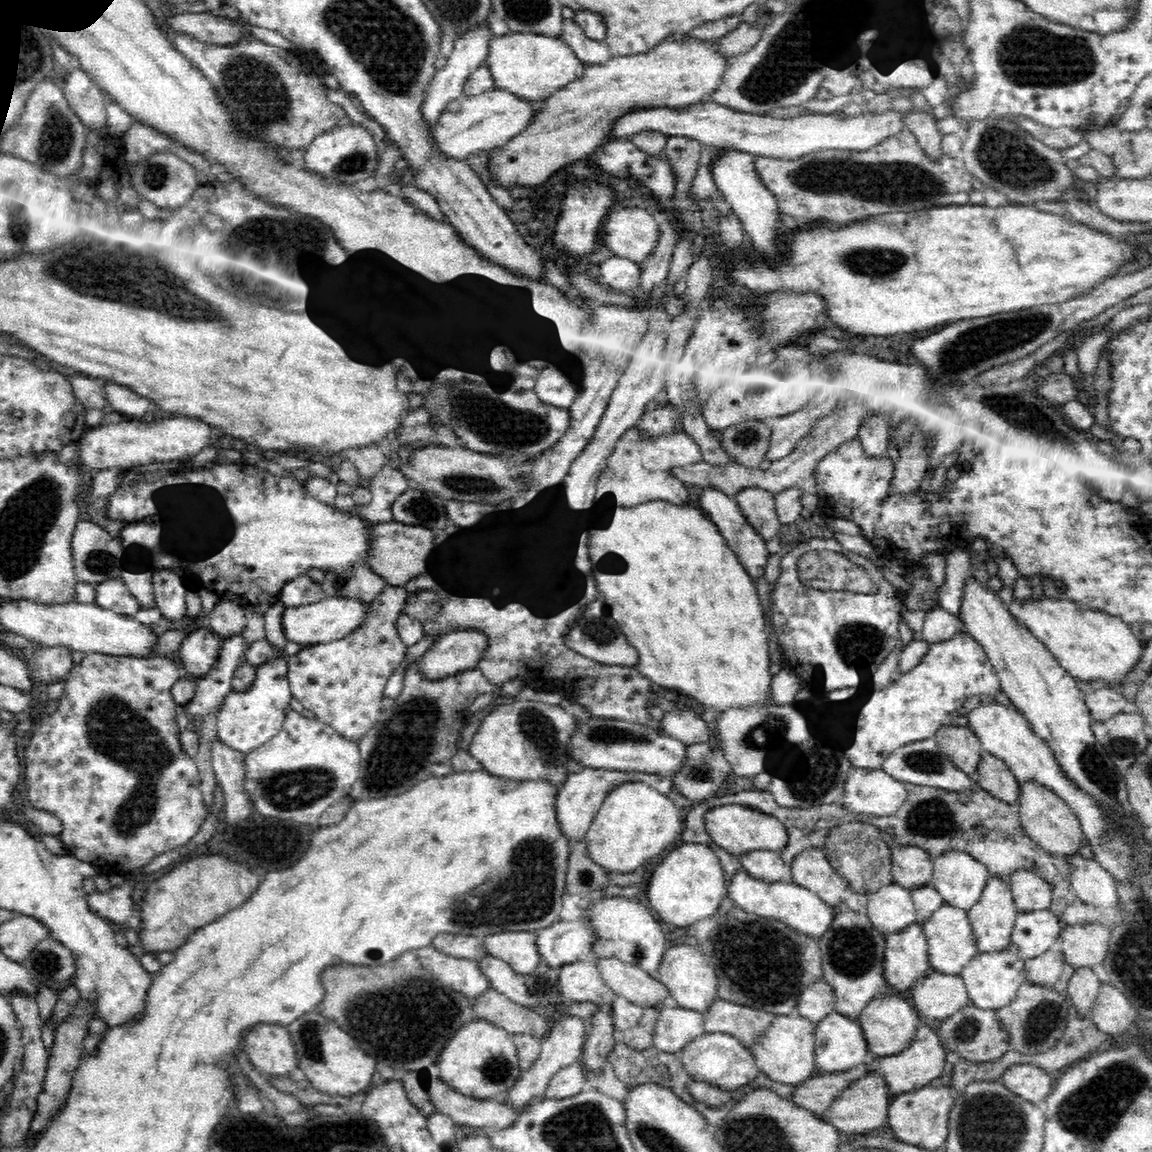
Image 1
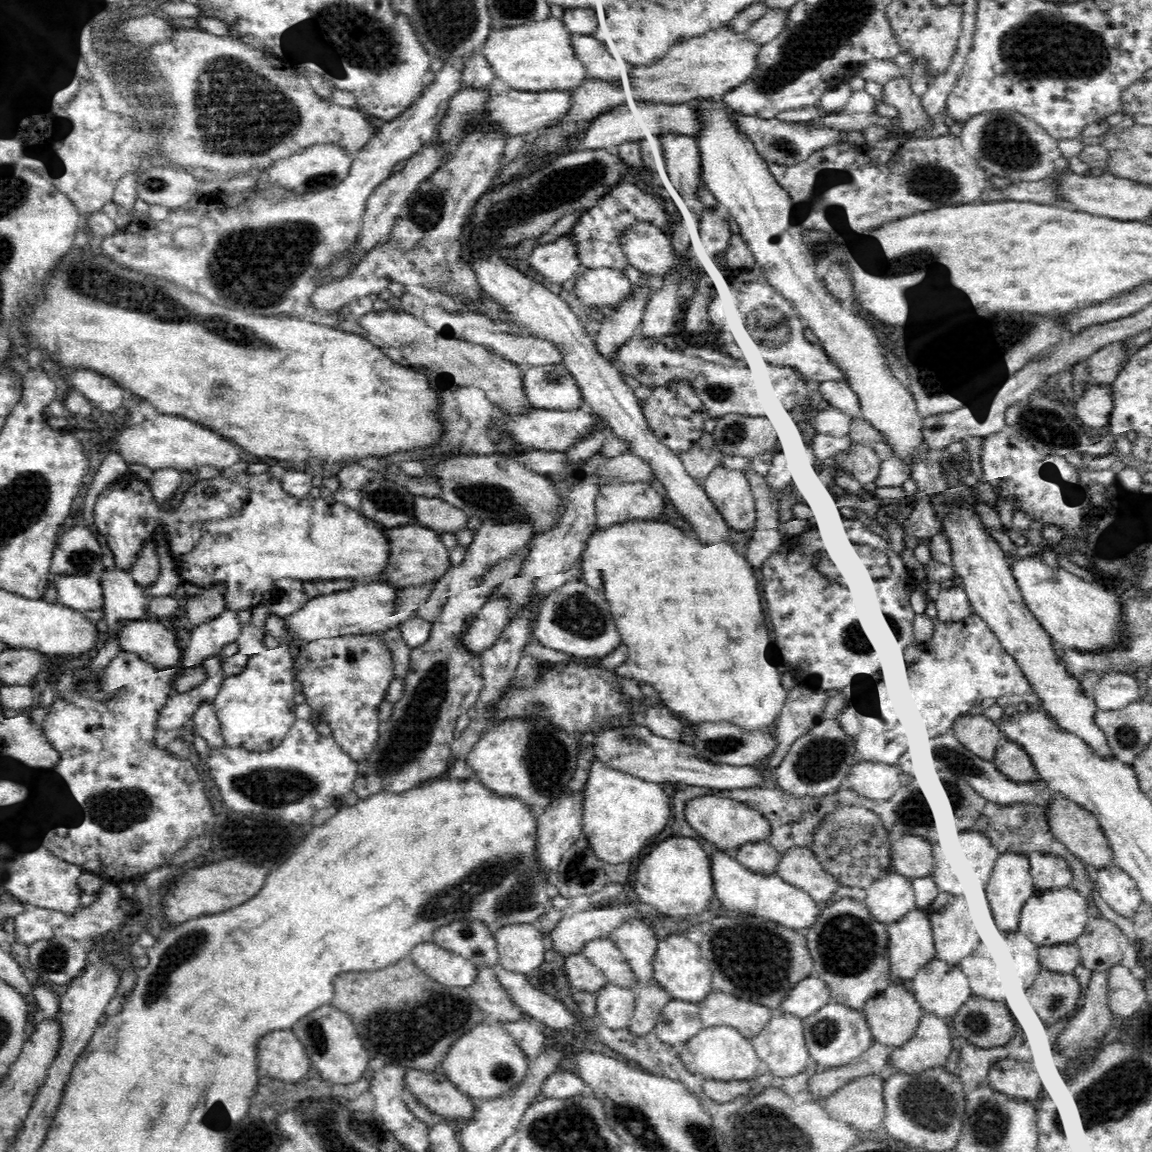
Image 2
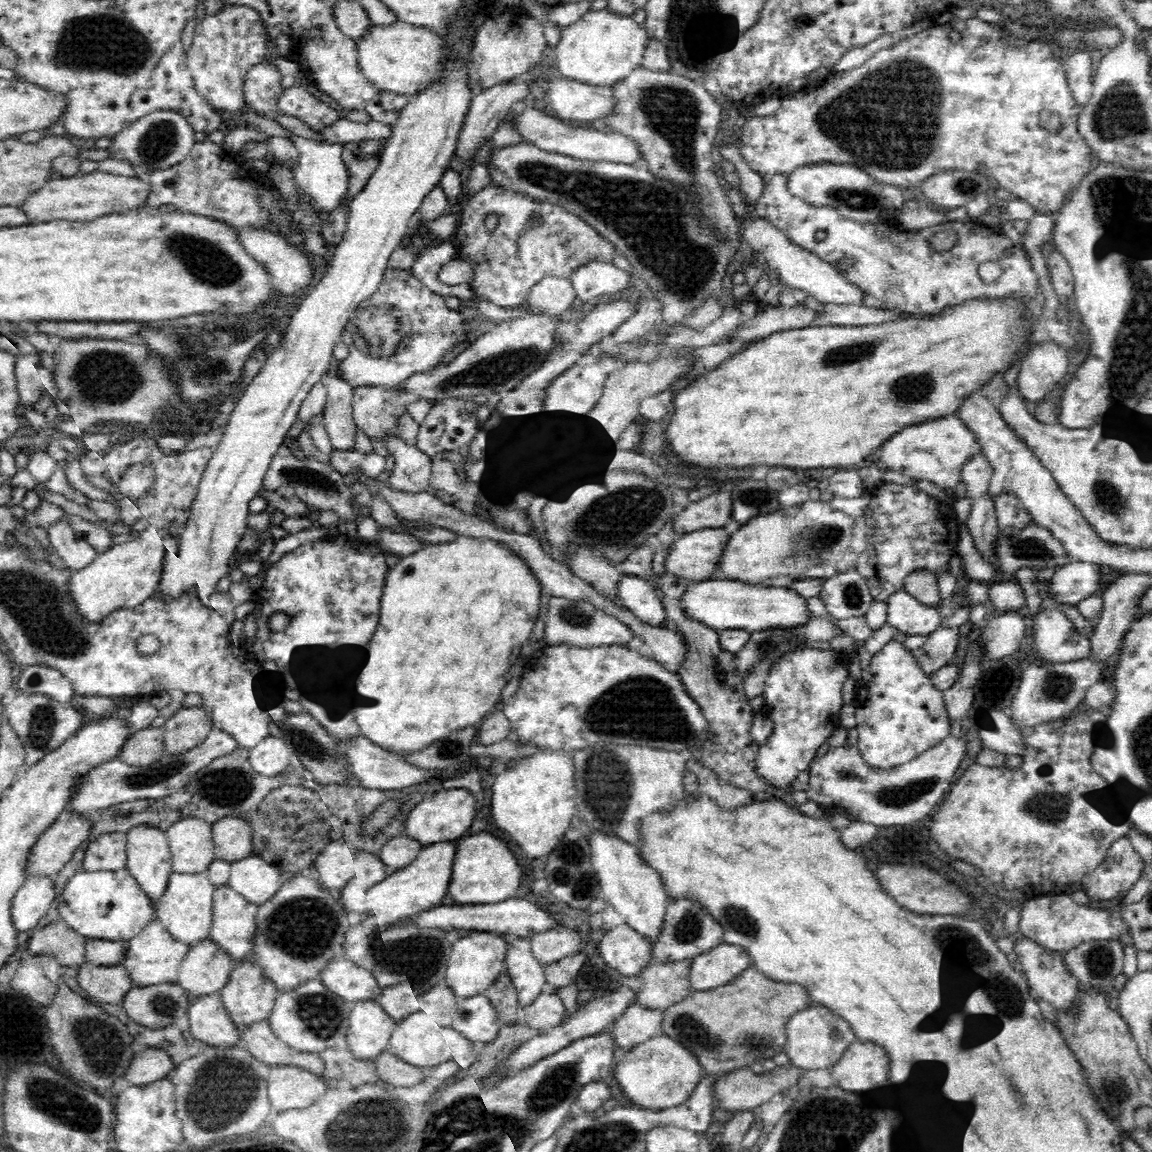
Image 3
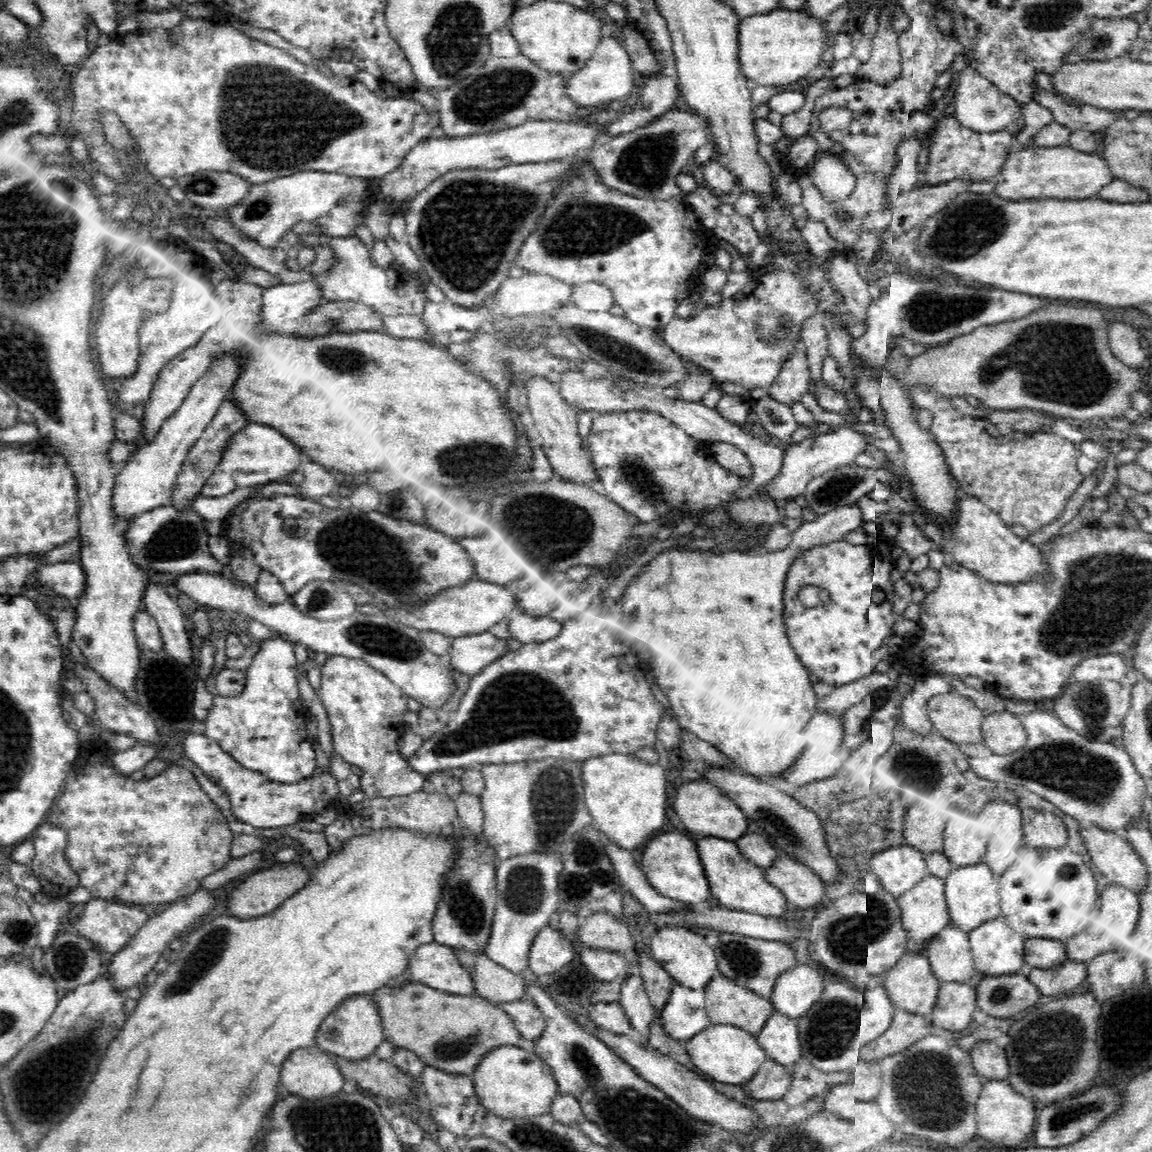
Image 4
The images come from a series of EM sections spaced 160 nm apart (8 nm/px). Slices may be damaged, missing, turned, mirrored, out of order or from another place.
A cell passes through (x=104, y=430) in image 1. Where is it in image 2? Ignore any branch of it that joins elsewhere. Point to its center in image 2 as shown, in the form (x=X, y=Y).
(x=170, y=442)

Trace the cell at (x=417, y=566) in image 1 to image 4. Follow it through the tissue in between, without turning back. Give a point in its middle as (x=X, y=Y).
(x=497, y=560)

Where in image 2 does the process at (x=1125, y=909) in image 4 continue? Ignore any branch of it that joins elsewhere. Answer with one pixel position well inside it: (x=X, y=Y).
(x=1120, y=891)

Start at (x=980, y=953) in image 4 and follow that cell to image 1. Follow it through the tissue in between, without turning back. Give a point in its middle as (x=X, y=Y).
(x=992, y=980)

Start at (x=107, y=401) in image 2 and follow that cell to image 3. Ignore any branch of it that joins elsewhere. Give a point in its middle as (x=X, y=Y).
(x=1048, y=361)

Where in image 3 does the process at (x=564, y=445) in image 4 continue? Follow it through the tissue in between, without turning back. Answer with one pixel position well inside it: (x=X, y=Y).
(x=621, y=395)

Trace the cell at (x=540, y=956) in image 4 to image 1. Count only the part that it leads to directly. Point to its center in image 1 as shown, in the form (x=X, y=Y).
(x=518, y=949)

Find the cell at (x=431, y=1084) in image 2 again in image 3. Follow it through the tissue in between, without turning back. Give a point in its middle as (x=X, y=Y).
(x=741, y=1090)

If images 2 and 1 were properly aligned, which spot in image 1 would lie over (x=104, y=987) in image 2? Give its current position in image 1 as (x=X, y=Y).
(x=105, y=988)

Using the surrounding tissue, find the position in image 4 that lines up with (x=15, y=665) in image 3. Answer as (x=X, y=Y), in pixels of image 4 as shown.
(x=1126, y=659)

